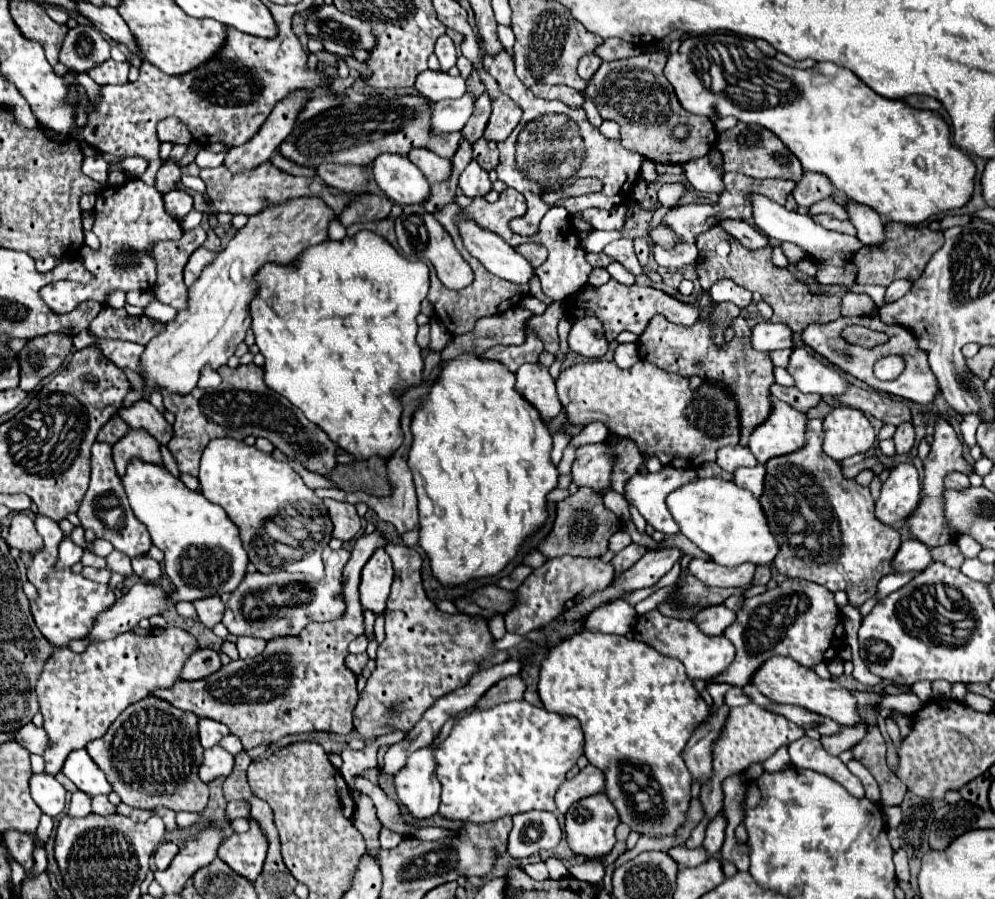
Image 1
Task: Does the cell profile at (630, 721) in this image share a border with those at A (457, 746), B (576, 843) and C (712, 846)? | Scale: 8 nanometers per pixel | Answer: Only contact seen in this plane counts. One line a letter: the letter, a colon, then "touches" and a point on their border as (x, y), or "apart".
A: touches (572, 717)
B: touches (613, 805)
C: apart

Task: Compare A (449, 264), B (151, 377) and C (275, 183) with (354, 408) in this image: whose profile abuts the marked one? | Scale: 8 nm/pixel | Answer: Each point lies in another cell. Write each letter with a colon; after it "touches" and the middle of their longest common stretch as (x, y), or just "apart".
A: touches (407, 257)
B: touches (255, 287)
C: apart

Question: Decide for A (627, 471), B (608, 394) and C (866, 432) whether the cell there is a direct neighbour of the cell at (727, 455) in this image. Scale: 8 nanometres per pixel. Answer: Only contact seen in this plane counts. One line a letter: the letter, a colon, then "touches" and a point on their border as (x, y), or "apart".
A: apart
B: touches (724, 446)
C: apart

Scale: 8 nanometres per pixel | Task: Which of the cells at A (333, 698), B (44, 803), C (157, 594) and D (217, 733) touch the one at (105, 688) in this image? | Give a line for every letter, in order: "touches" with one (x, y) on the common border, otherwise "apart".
A: touches (166, 688)
B: touches (50, 772)
C: touches (115, 636)
D: apart

